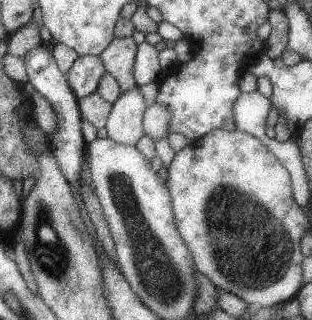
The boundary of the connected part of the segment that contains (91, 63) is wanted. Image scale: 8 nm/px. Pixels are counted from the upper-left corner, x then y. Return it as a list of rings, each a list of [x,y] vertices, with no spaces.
[[[79,56],[69,69],[68,85],[76,100],[95,93],[100,86],[101,77],[107,73],[99,56]]]

